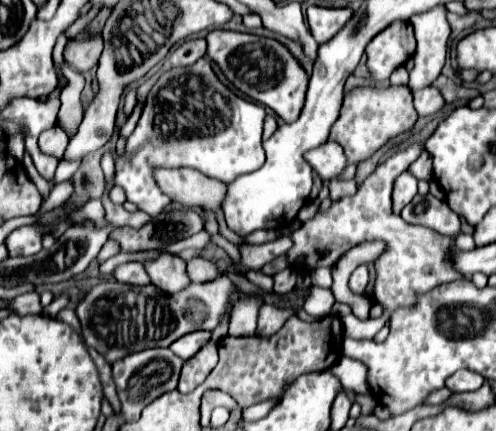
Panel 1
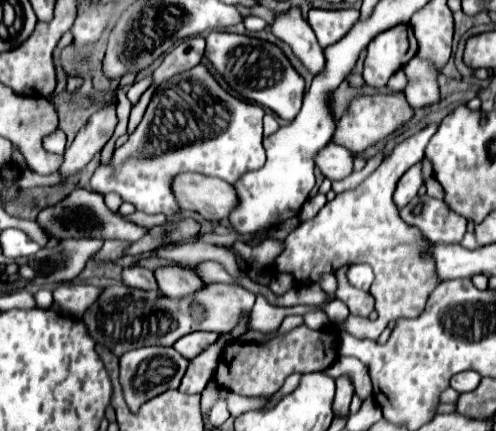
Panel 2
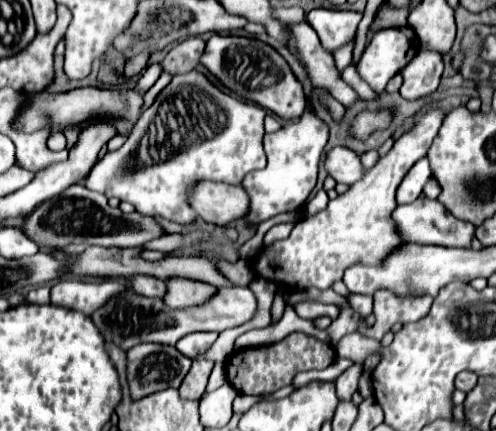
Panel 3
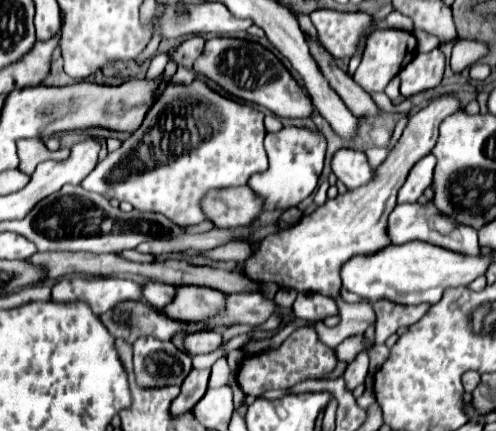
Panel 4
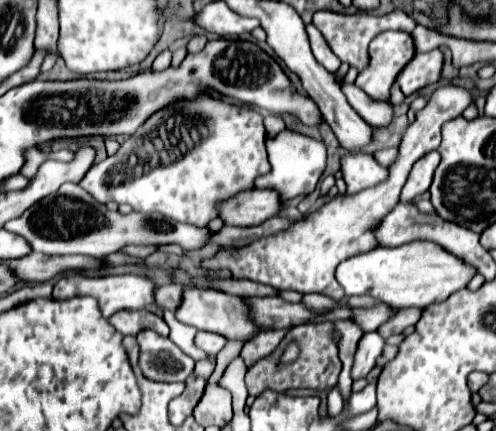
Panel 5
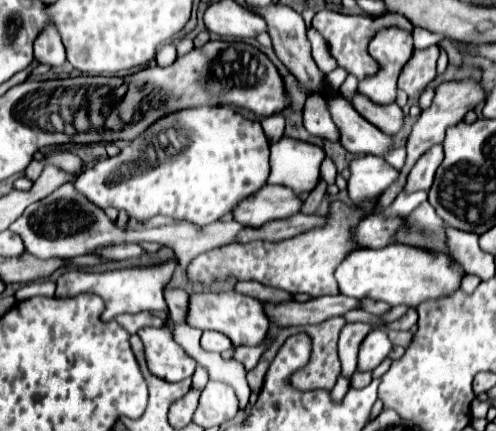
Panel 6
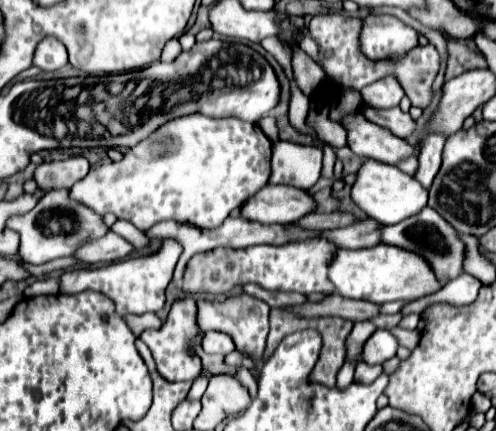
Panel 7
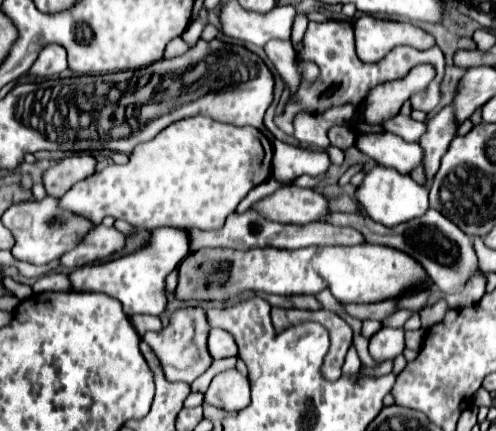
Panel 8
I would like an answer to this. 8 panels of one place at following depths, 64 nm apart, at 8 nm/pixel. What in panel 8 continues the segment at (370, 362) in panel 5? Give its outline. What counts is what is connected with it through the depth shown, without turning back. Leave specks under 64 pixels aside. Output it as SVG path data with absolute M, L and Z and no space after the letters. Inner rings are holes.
M382 327L370 338L370 344L368 344L370 356L376 362L384 362L402 354L405 348L404 333L403 328Z

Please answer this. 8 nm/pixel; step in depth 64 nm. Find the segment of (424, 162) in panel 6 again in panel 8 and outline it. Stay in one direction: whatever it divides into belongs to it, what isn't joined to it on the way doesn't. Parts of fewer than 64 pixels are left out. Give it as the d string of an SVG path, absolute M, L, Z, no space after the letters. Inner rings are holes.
M446 106L438 116L430 120L424 140L418 142L420 146L424 146L424 174L428 182L438 172L440 158L448 150L454 134L456 134L456 120L452 116L452 108Z

